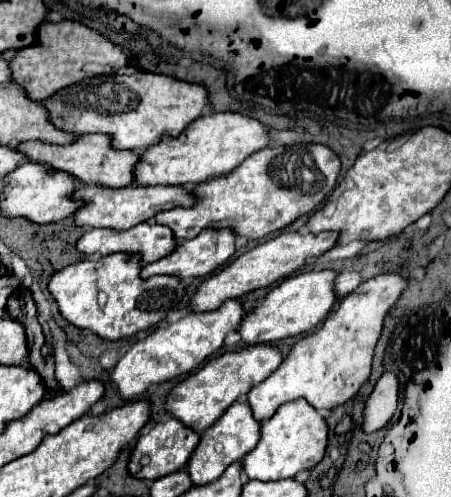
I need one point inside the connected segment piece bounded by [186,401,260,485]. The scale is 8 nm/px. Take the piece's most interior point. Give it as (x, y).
(237, 432)

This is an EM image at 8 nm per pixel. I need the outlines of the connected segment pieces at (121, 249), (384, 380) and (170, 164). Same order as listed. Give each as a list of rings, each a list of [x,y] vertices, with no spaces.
[[[144,221],[128,231],[114,231],[114,229],[90,229],[86,231],[78,243],[76,243],[76,249],[80,253],[86,253],[86,255],[112,255],[112,253],[126,253],[126,255],[140,255],[140,261],[146,265],[146,263],[152,263],[152,261],[158,261],[162,259],[164,255],[172,253],[176,247],[176,241],[174,241],[174,235],[170,231],[170,227],[164,227],[164,225],[158,225],[154,221]]]
[[[384,371],[364,403],[362,431],[374,433],[382,429],[392,419],[396,405],[398,405],[398,377],[390,371]]]
[[[208,113],[194,119],[178,137],[162,135],[156,145],[140,153],[134,169],[134,185],[182,185],[204,183],[210,177],[226,175],[238,167],[248,155],[270,145],[266,127],[240,113]]]

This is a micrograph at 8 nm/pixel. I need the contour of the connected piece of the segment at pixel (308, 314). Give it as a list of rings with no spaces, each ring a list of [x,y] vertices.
[[[304,271],[294,277],[284,279],[280,285],[276,285],[270,295],[266,295],[262,301],[258,301],[242,319],[238,333],[244,343],[248,345],[262,345],[262,343],[274,343],[284,337],[300,335],[310,329],[314,329],[320,321],[326,319],[332,305],[336,303],[334,297],[334,271]]]

